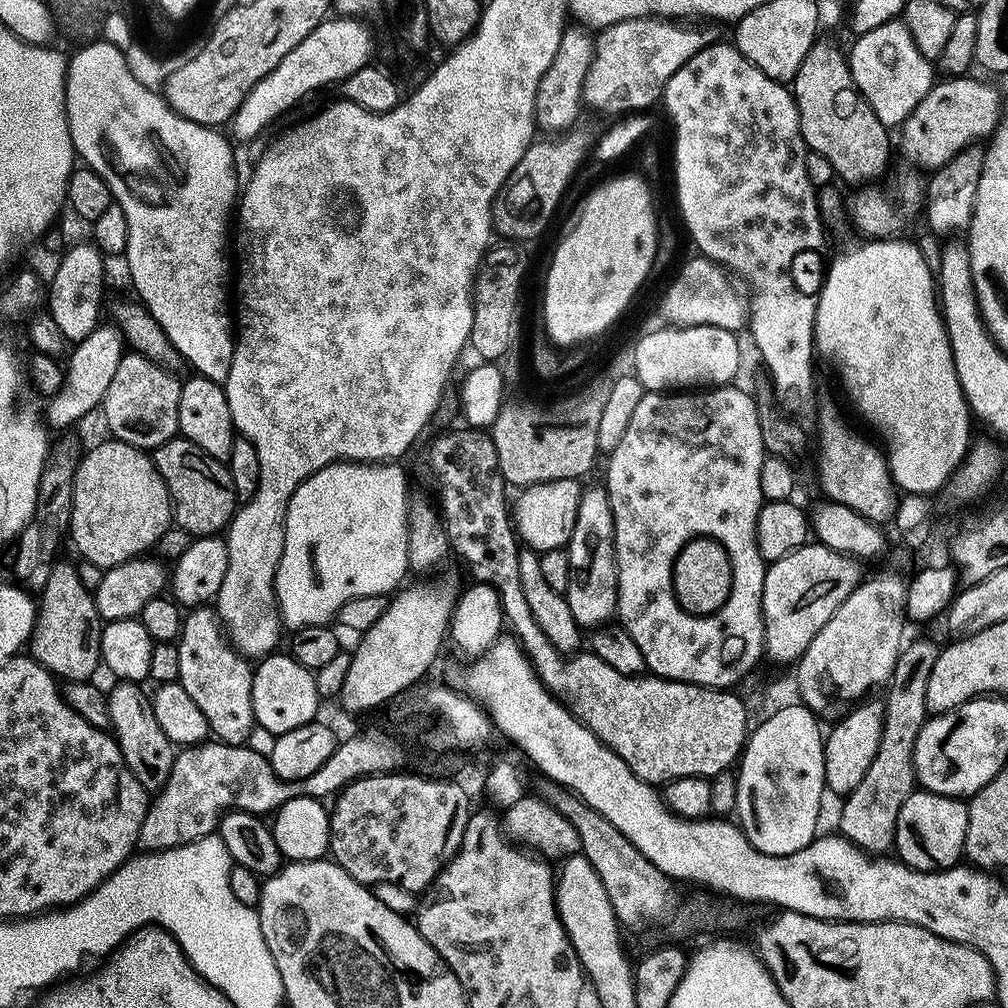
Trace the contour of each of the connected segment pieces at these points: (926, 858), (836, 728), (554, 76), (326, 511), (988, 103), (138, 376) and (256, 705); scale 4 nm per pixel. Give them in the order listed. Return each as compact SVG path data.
M914 790L906 802L902 802L902 810L898 810L895 855L901 864L917 868L920 872L955 868L961 863L964 853L967 821L968 806L963 799Z
M865 699L851 707L838 722L831 725L832 733L824 736L824 782L829 793L837 792L840 798L856 789L858 782L870 770L874 754L878 754L878 742L882 738L884 706L879 699Z
M565 27L558 54L554 54L554 62L550 62L550 70L542 74L542 82L536 95L536 123L544 134L567 132L577 123L584 98L586 70L590 70L590 62L594 51L593 33L584 28Z
M337 462L327 464L310 478L306 478L294 490L288 503L284 519L284 549L276 571L276 607L279 611L283 627L295 630L302 627L318 627L336 620L336 611L350 598L359 596L384 596L392 594L401 587L404 575L409 575L407 562L407 532L408 532L408 484L404 481L404 472L396 462Z
M965 74L941 79L941 84L940 81L933 83L926 98L914 106L899 129L898 148L904 151L906 159L913 160L920 168L935 170L950 162L967 144L983 141L996 131L1002 115L1000 92L994 85L970 77Z
M129 351L121 356L102 405L104 424L112 431L109 433L115 439L145 450L155 450L160 444L173 439L180 430L180 384L172 376L175 375L171 371L153 364L139 352Z
M291 654L265 656L252 673L252 718L273 737L298 730L298 726L313 723L322 698L316 689L316 673L298 662Z

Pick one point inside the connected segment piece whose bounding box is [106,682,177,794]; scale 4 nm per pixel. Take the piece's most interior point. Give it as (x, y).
(149, 755)

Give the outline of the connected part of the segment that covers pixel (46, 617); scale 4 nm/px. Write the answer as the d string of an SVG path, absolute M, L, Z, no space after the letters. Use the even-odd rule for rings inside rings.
M57 559L52 564L46 586L38 593L38 607L30 639L30 655L59 679L89 681L101 663L102 621L97 614L95 597L81 582L77 565L64 559Z

